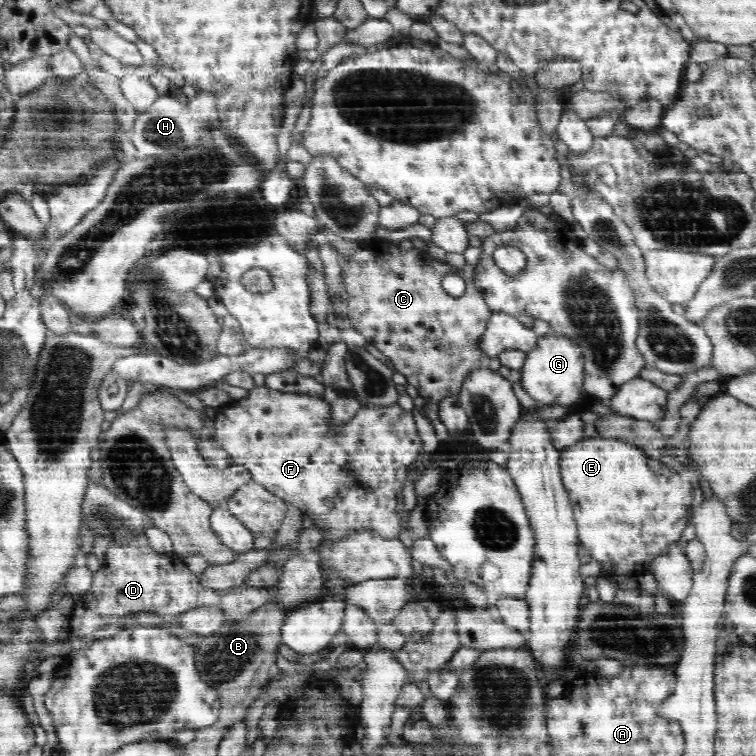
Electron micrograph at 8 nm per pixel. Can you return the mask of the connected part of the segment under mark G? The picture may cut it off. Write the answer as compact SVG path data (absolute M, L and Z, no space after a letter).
M556 333L540 336L536 346L527 354L524 367L521 369L522 386L532 398L544 404L572 404L578 400L578 394L584 384L584 364L580 348L577 348L572 340Z

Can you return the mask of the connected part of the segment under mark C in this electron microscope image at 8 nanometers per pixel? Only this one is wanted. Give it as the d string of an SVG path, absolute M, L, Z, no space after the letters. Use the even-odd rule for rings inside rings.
M382 239L360 246L348 260L343 286L348 296L346 312L350 327L368 341L376 354L391 361L395 372L404 375L427 403L439 403L446 396L457 395L465 376L482 366L485 354L480 351L478 342L492 314L476 285L472 284L471 275L431 258L426 252L414 248L401 250L397 244ZM450 273L458 274L465 281L466 291L460 298L448 295L442 287L442 278Z

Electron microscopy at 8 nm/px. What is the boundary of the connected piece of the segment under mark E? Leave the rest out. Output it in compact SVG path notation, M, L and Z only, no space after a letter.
M586 437L561 451L560 462L561 479L569 494L579 542L596 562L600 562L601 572L611 572L615 576L632 576L636 568L666 553L684 532L690 518L690 506L699 497L696 485L684 481L662 462L644 456L644 450L622 440Z

